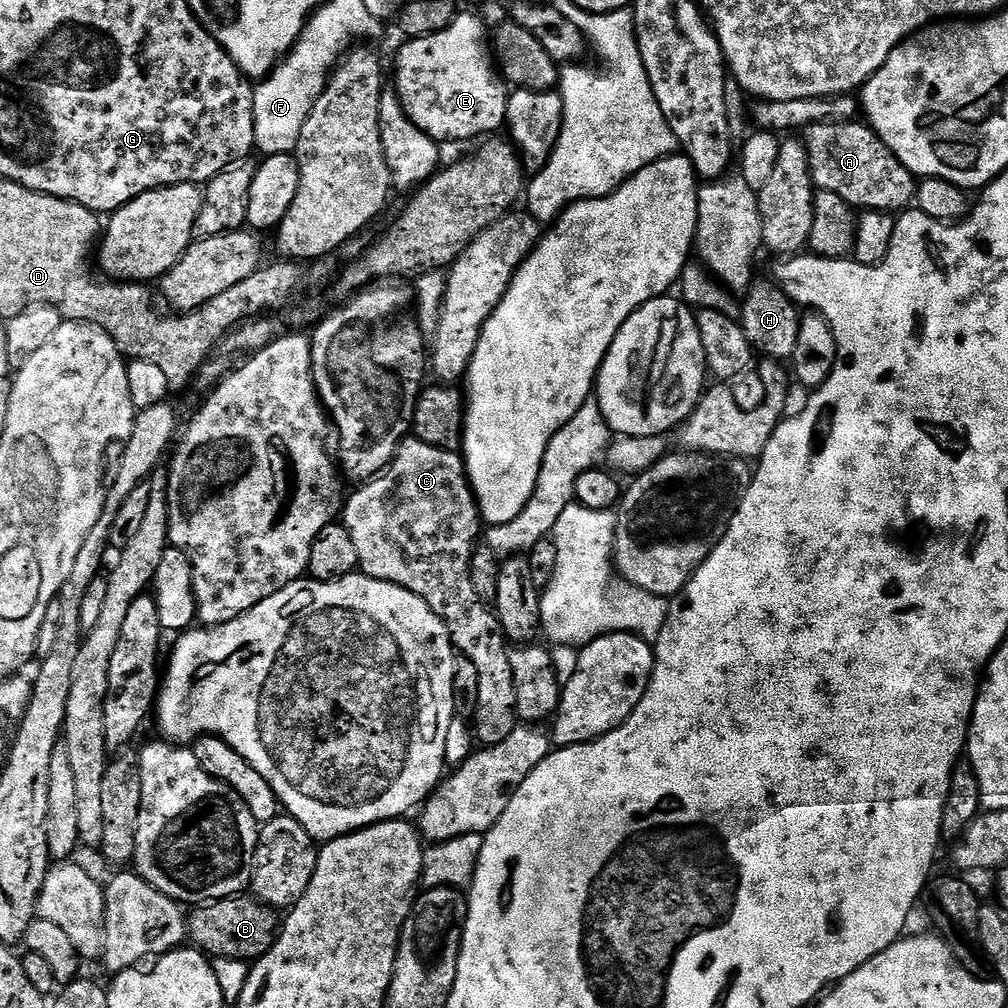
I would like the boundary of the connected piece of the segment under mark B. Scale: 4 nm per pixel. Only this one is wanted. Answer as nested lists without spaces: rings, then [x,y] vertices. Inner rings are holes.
[[[248,894],[239,896],[227,896],[224,900],[214,900],[206,904],[193,907],[187,917],[188,934],[187,939],[193,940],[195,947],[199,951],[212,958],[234,958],[235,960],[246,960],[255,962],[260,957],[272,949],[272,943],[276,941],[278,935],[278,916],[267,904],[260,903],[259,900]]]

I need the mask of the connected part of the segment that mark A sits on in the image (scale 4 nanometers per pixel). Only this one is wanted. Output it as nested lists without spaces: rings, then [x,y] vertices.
[[[823,120],[803,129],[812,183],[819,191],[838,194],[853,210],[899,213],[915,201],[917,177],[864,122]]]

